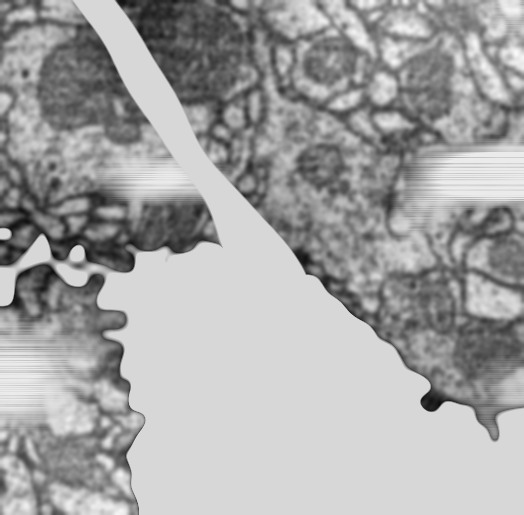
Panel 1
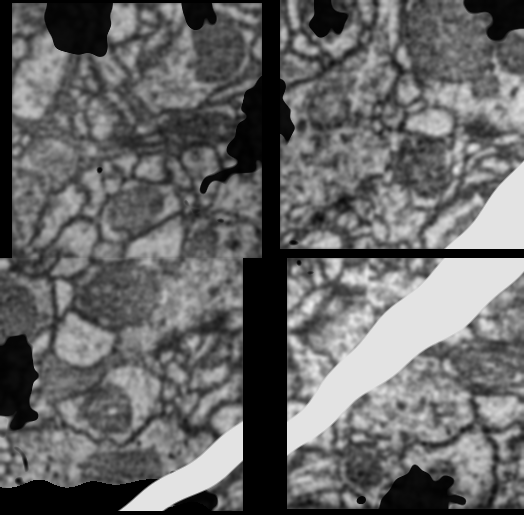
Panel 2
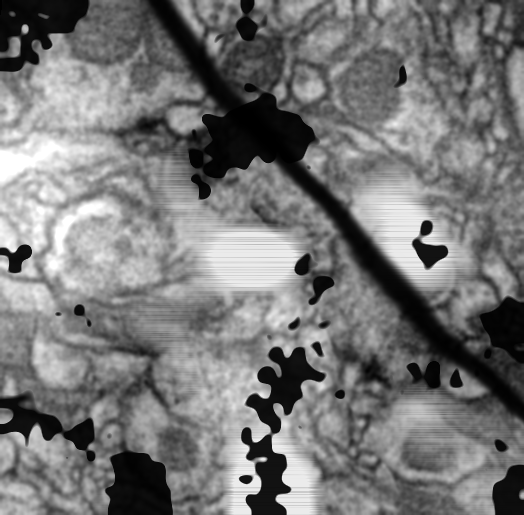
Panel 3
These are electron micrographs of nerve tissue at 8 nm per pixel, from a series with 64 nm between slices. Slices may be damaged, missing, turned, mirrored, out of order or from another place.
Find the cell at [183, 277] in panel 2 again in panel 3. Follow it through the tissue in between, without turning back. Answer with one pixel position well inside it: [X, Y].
[380, 309]

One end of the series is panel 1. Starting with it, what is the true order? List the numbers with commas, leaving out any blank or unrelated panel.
1, 2, 3

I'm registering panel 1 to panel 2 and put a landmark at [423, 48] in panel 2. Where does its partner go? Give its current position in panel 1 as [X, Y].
[219, 65]

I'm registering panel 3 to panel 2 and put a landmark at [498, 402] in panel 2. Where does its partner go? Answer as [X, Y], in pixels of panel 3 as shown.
[131, 360]

